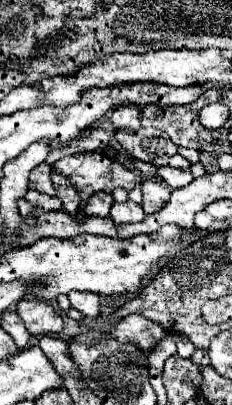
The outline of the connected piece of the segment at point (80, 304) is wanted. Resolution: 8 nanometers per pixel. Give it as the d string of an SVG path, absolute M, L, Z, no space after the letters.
M71 291L69 293L71 307L81 311L85 317L97 319L101 313L101 299L95 293L83 293L83 291Z

